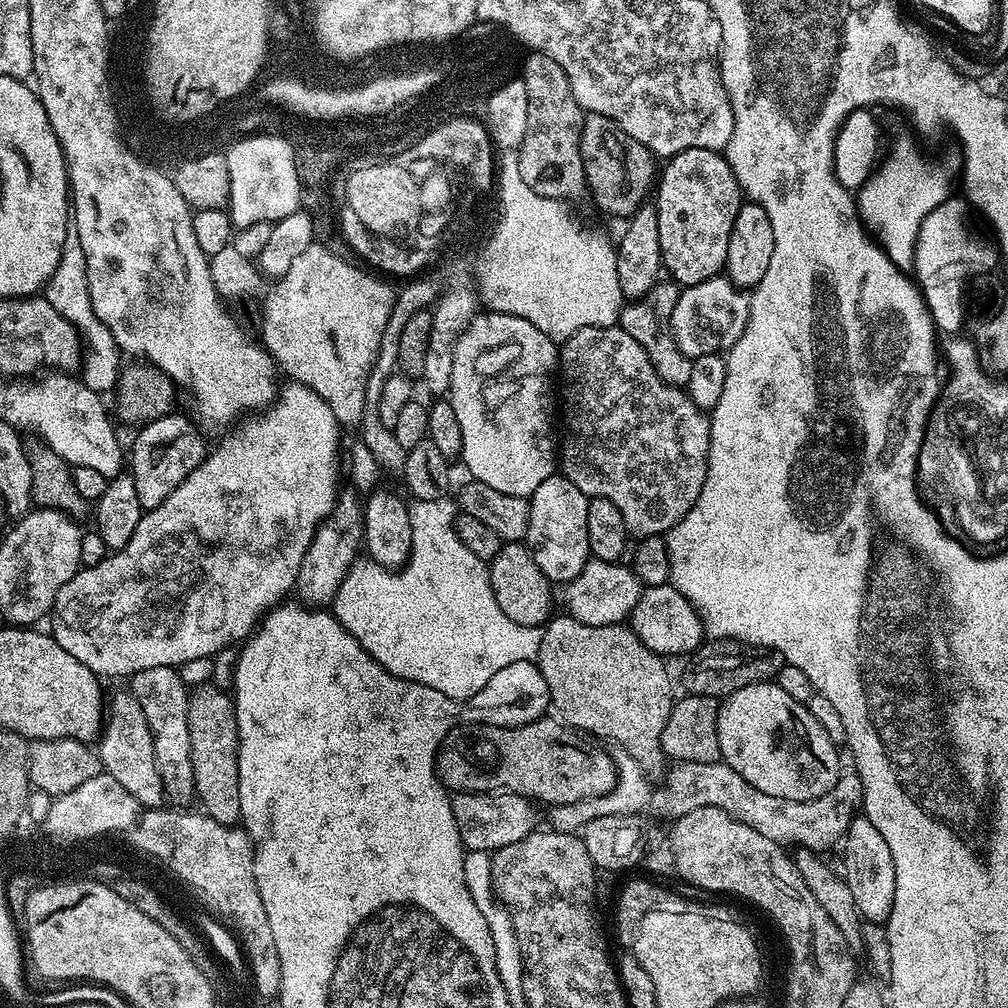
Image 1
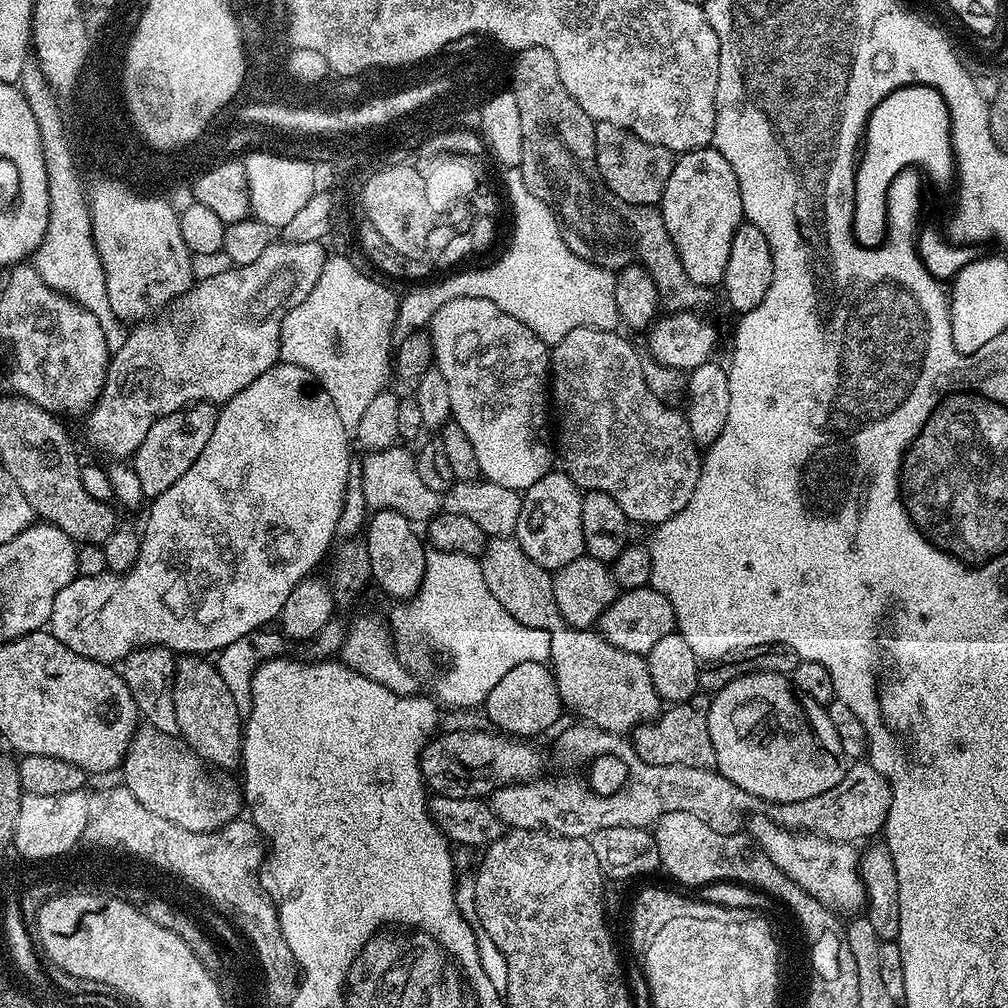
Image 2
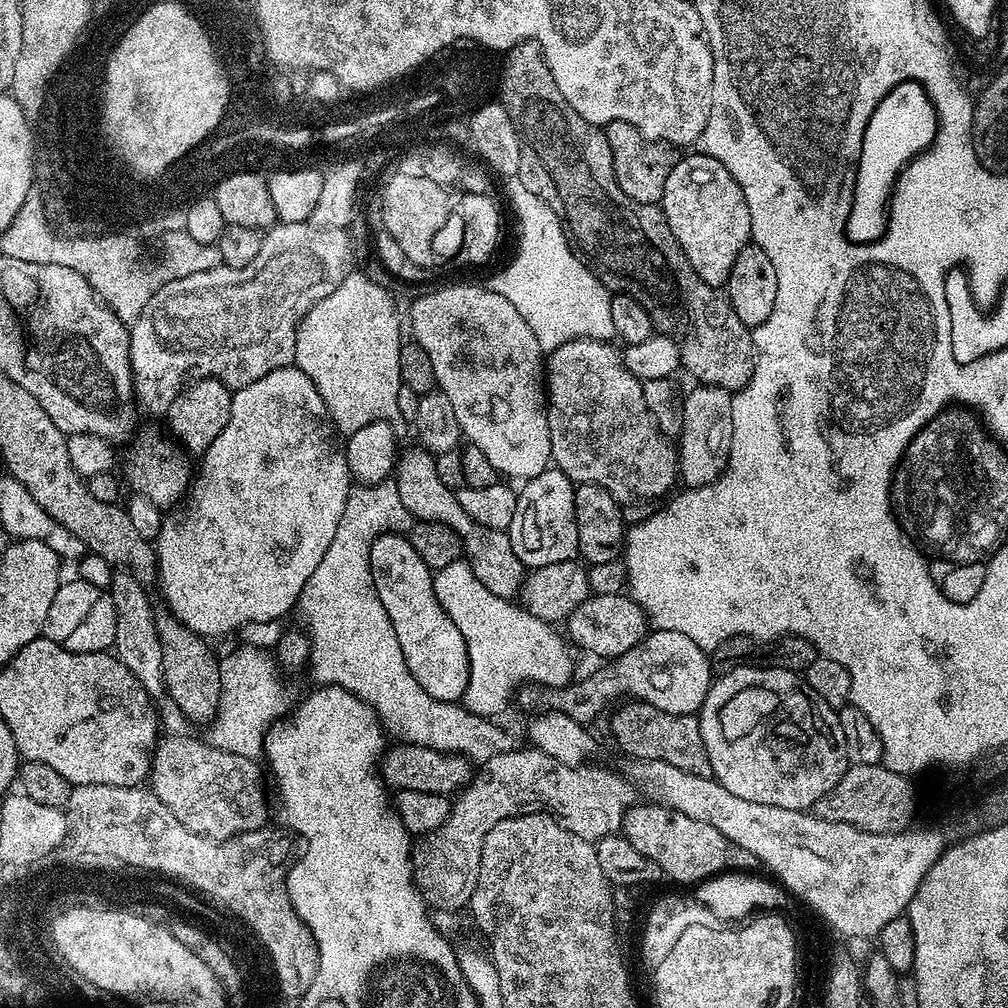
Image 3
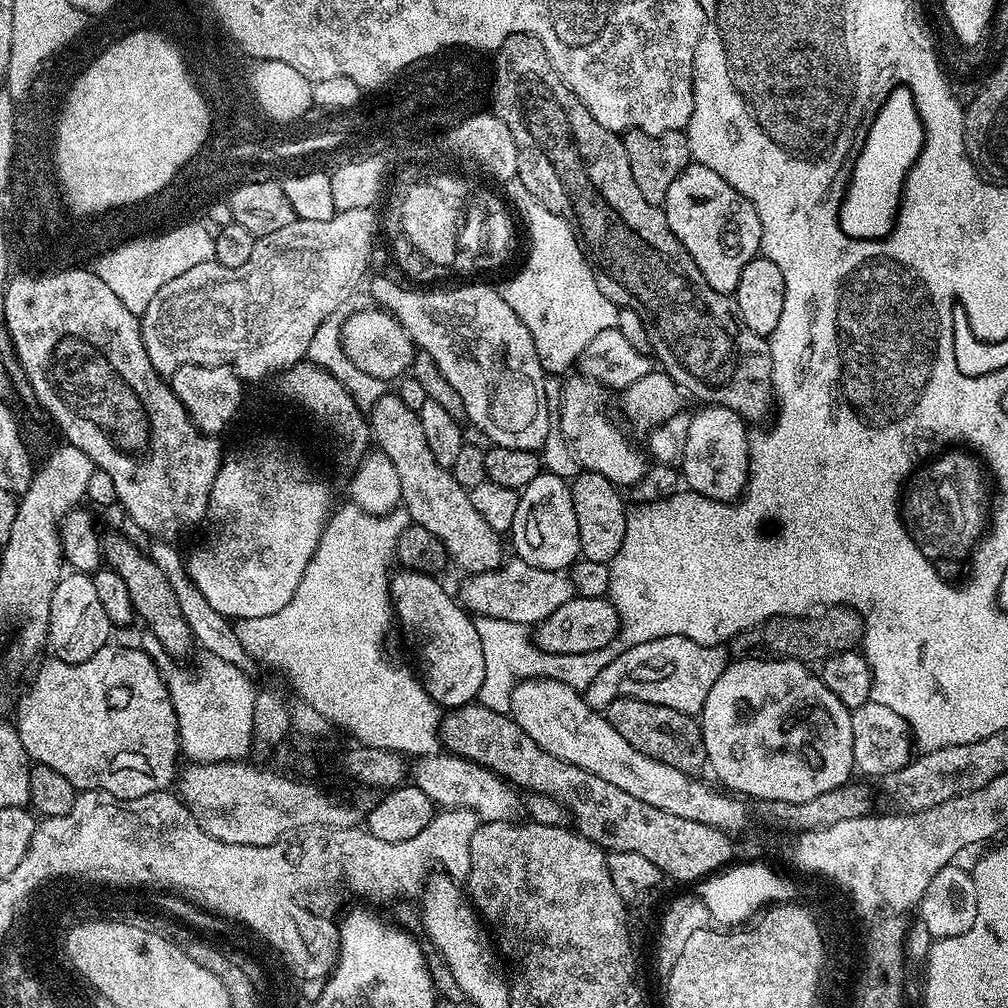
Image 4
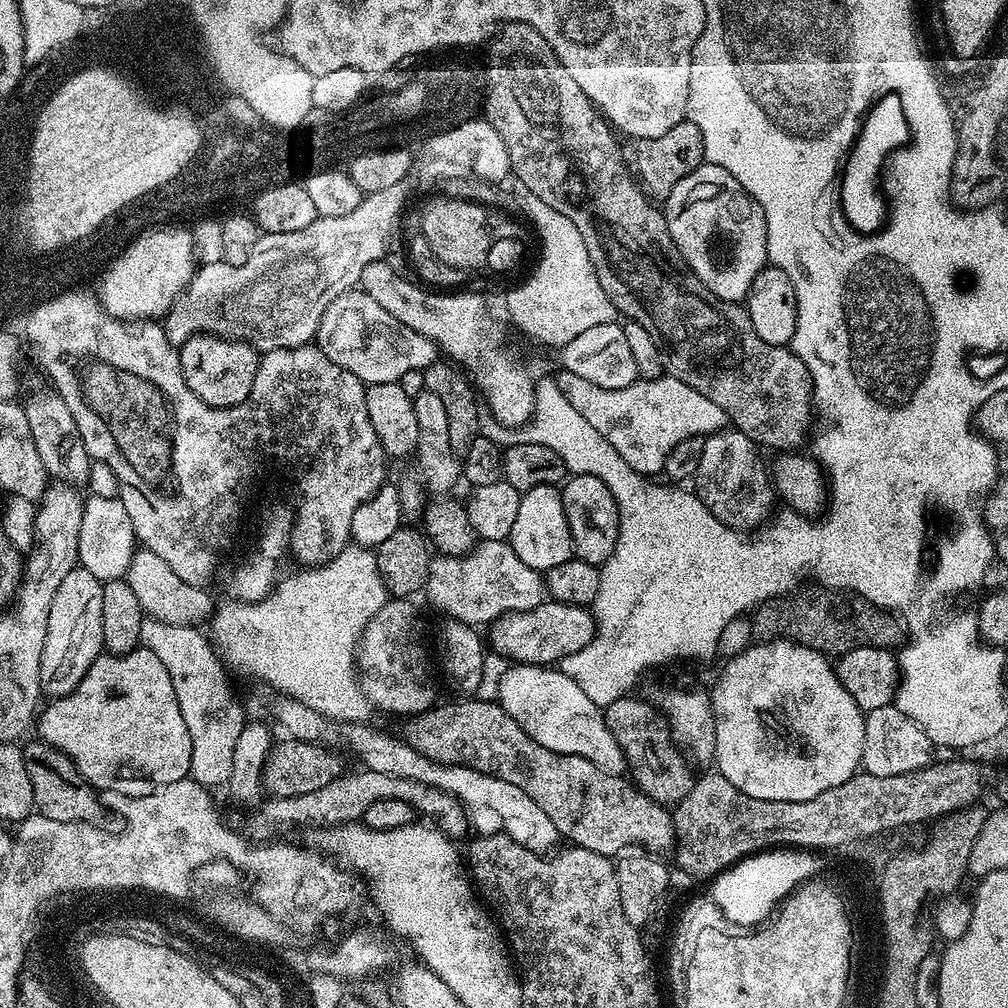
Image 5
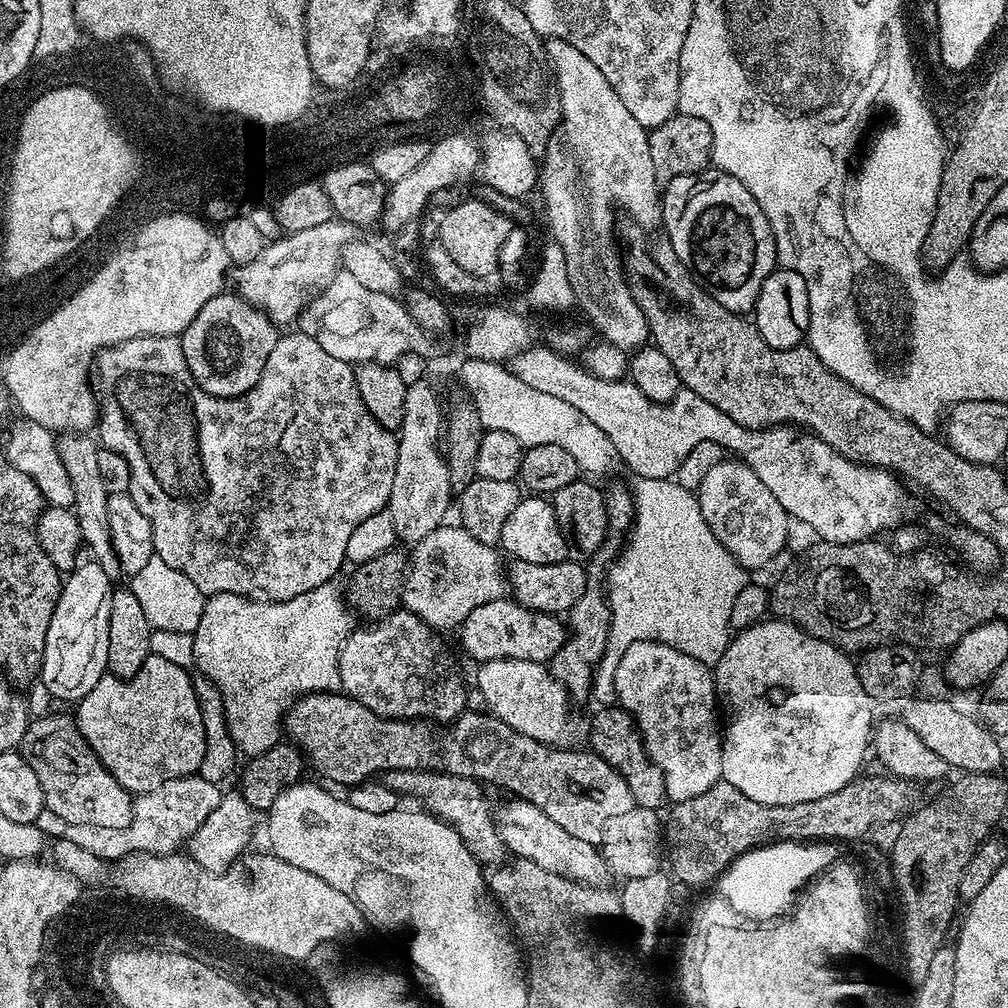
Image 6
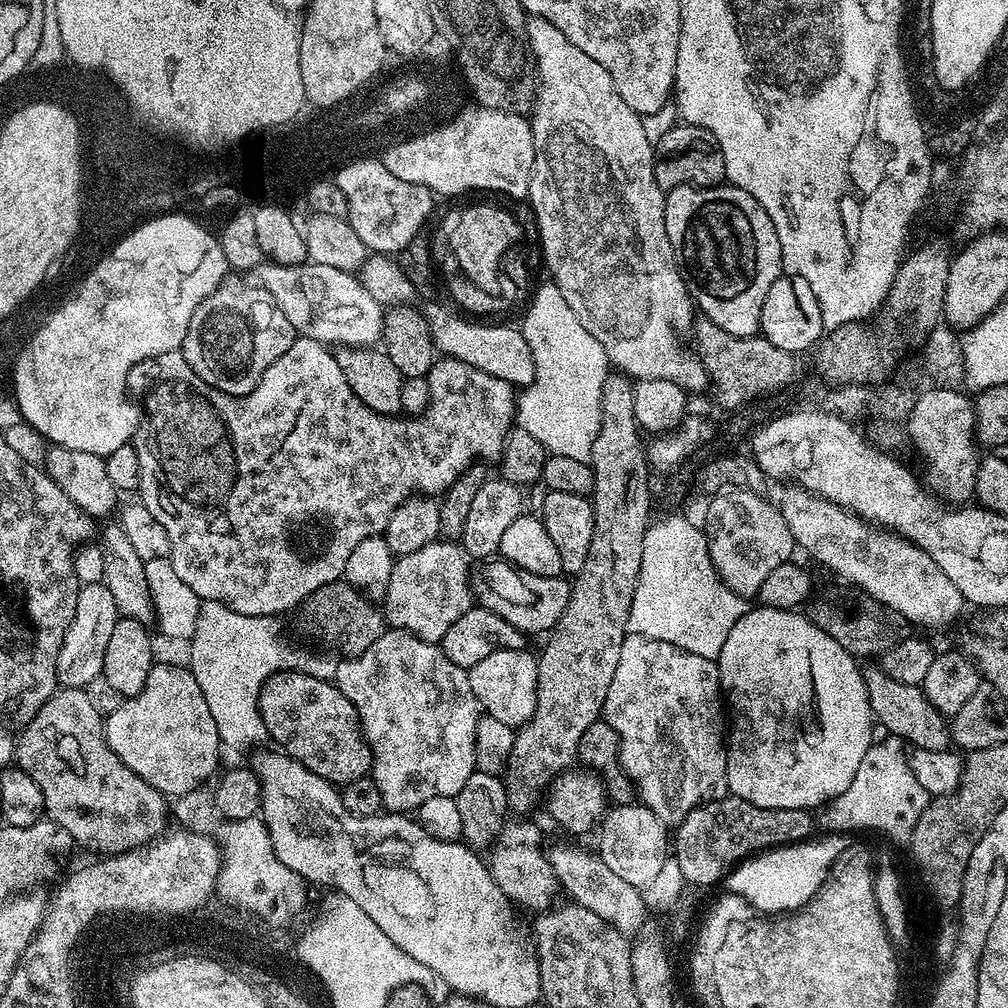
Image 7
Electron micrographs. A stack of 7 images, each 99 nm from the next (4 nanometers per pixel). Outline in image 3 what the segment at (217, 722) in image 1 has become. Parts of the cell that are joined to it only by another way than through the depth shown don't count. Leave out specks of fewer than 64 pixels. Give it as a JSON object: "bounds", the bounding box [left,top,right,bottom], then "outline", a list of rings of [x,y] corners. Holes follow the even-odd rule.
{"bounds":[156,612,222,725],"outline":[[[156,612],[156,629],[162,642],[162,666],[164,667],[164,691],[167,699],[172,700],[188,722],[193,725],[204,724],[217,718],[219,700],[222,694],[219,678],[220,660],[212,653],[207,639],[191,632],[173,612]]]}

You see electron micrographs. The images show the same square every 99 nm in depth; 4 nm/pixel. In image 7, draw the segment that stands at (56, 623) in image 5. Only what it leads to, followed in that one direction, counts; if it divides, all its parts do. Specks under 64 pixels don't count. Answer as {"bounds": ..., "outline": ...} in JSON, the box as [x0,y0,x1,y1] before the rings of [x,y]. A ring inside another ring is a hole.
{"bounds":[56,584,117,689],"outline":[[[86,584],[79,589],[77,606],[72,611],[72,621],[64,632],[56,659],[56,683],[60,688],[87,689],[88,684],[101,679],[106,645],[110,642],[110,634],[114,631],[117,619],[114,594],[110,594],[105,584]]]}

